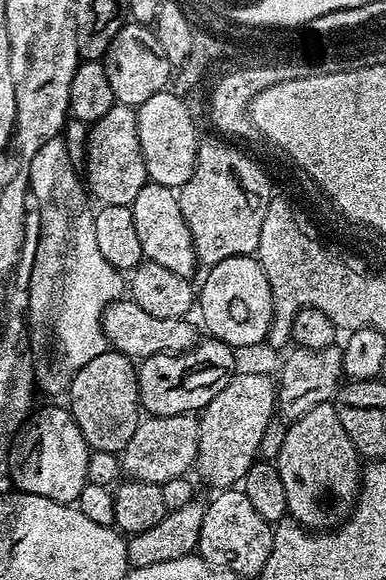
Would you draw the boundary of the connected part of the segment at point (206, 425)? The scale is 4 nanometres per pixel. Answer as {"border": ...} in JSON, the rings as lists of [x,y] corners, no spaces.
{"border":[[[236,372],[199,417],[197,470],[215,487],[235,487],[259,457],[261,435],[277,413],[277,385],[263,373]]]}

